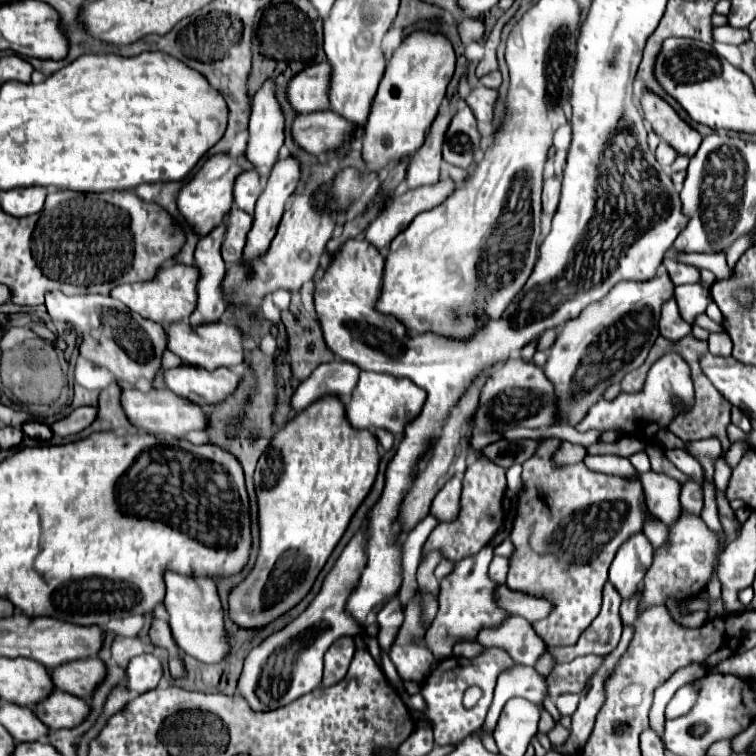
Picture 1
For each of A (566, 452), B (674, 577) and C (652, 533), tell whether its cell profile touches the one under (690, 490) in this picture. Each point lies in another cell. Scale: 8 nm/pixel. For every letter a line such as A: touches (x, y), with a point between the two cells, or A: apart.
A: apart
B: touches (691, 513)
C: apart

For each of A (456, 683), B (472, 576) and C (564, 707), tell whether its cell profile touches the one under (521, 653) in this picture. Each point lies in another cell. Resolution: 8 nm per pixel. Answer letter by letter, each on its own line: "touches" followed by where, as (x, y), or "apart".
A: touches (505, 652)
B: touches (490, 627)
C: apart

